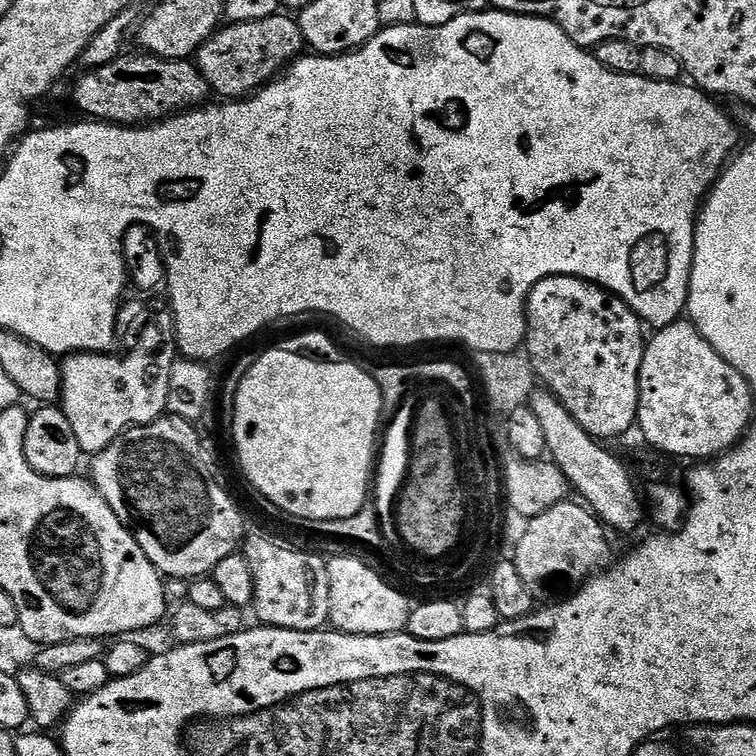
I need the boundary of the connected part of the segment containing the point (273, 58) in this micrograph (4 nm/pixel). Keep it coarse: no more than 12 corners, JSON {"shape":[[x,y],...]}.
{"shape":[[288,14],[229,23],[194,63],[220,98],[251,96],[305,51]]}

